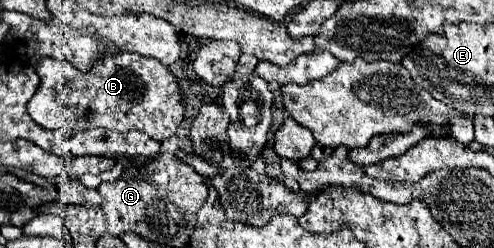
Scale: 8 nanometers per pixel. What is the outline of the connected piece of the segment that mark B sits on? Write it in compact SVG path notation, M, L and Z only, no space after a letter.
M131 52L113 54L101 58L91 70L81 72L71 62L43 56L33 68L41 84L29 100L27 110L43 128L67 128L75 132L91 128L111 128L119 132L141 130L161 142L173 136L183 122L179 84L167 66L155 58Z

